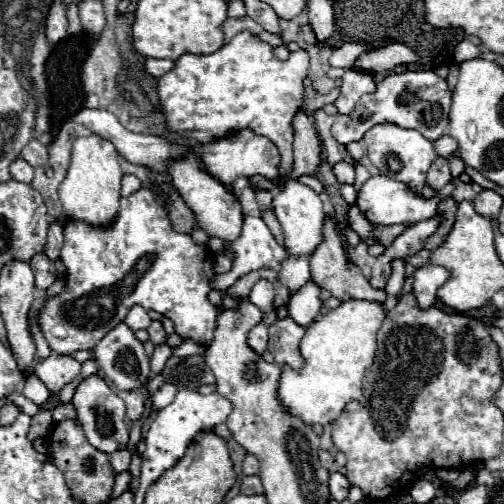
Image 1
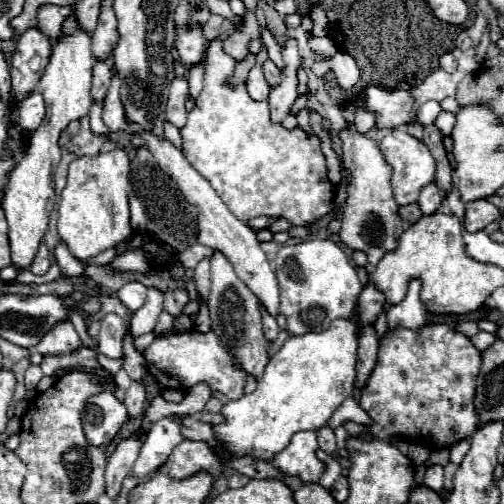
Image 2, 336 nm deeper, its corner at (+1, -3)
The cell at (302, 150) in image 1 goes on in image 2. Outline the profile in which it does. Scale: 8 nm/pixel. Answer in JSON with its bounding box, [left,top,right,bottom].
[263,59,281,85]

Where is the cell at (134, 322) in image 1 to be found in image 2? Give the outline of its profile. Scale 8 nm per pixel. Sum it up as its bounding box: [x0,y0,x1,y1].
[117,281,147,313]

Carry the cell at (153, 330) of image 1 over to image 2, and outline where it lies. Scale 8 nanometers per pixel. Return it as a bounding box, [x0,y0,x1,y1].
[165,289,189,317]

